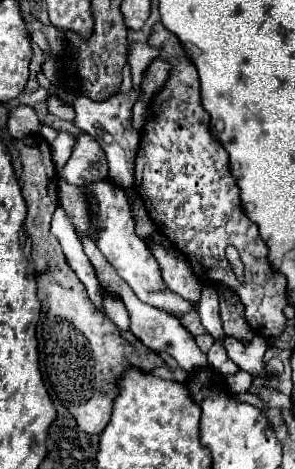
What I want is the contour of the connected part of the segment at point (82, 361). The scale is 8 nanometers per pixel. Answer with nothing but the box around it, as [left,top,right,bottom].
[19,136,163,434]

